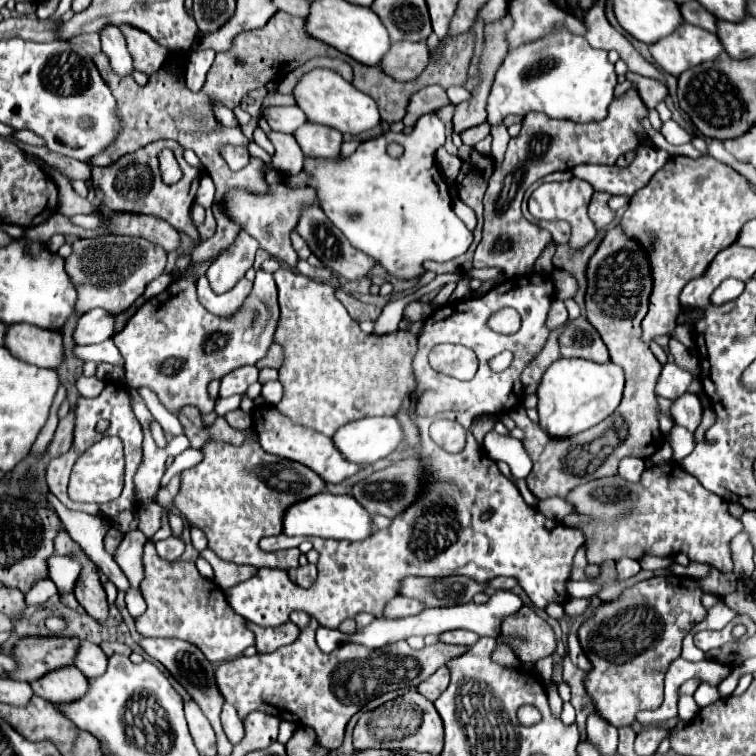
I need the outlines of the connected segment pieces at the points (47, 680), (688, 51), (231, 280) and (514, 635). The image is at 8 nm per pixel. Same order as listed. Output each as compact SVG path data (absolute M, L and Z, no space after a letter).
M63 666L31 682L31 688L47 702L71 702L85 694L89 682L75 666Z
M683 22L673 34L651 44L649 52L667 74L679 76L701 62L717 58L723 52L723 46L717 34Z
M239 232L235 242L221 254L207 270L209 284L217 294L223 294L225 290L231 290L237 282L237 278L245 276L245 272L253 266L253 258L259 244L245 232Z
M529 606L505 618L501 636L509 640L519 662L537 662L555 652L555 634L551 626Z

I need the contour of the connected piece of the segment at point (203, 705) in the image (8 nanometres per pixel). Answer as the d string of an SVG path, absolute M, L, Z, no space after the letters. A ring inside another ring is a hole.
M143 638L139 642L139 646L157 662L161 662L169 672L171 676L191 694L191 698L199 704L199 708L203 710L203 714L207 716L207 720L211 722L215 734L217 734L217 752L221 752L223 746L227 746L227 736L225 732L221 730L221 722L219 722L219 714L221 714L221 706L223 706L223 698L221 698L221 692L217 690L215 686L215 670L213 670L213 664L207 662L207 658L203 656L203 652L189 644L189 642L183 642L183 640L165 640L165 638Z

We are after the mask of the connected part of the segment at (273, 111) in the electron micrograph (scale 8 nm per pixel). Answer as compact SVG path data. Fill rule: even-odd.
M269 106L263 108L261 116L267 120L271 130L293 134L301 124L307 122L305 112L299 106Z

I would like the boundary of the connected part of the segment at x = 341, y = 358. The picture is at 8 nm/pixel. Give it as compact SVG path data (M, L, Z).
M289 268L275 272L279 290L281 316L275 330L275 344L283 346L285 360L279 368L279 382L283 384L283 398L277 404L281 414L293 418L301 426L309 426L325 436L331 436L337 426L367 416L393 416L403 398L413 392L411 360L417 352L417 336L411 332L389 334L365 334L359 324L347 314L345 306L335 298L331 286L313 282Z

